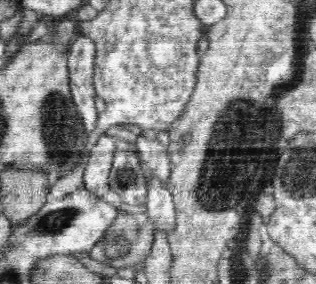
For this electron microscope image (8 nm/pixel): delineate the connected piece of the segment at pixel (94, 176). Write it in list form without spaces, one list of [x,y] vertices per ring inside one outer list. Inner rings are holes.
[[[103,134],[99,136],[97,144],[90,152],[90,159],[85,167],[82,187],[95,192],[109,204],[116,205],[117,209],[122,204],[122,199],[110,190],[109,173],[116,151],[116,139]]]

